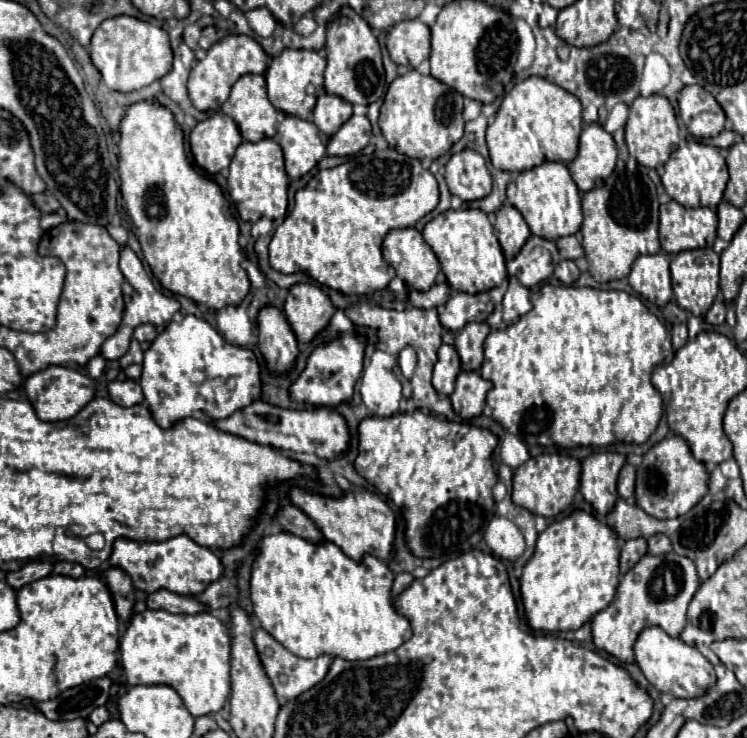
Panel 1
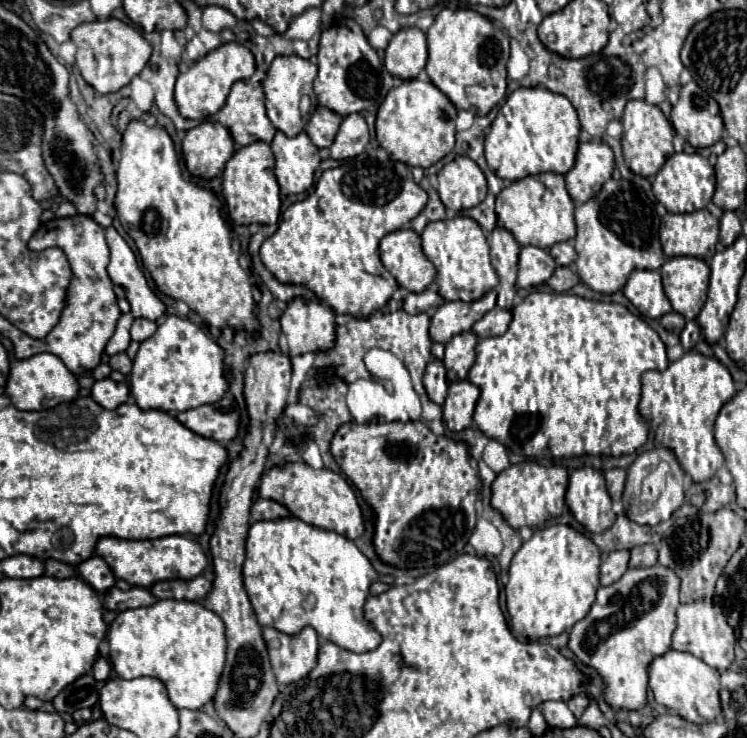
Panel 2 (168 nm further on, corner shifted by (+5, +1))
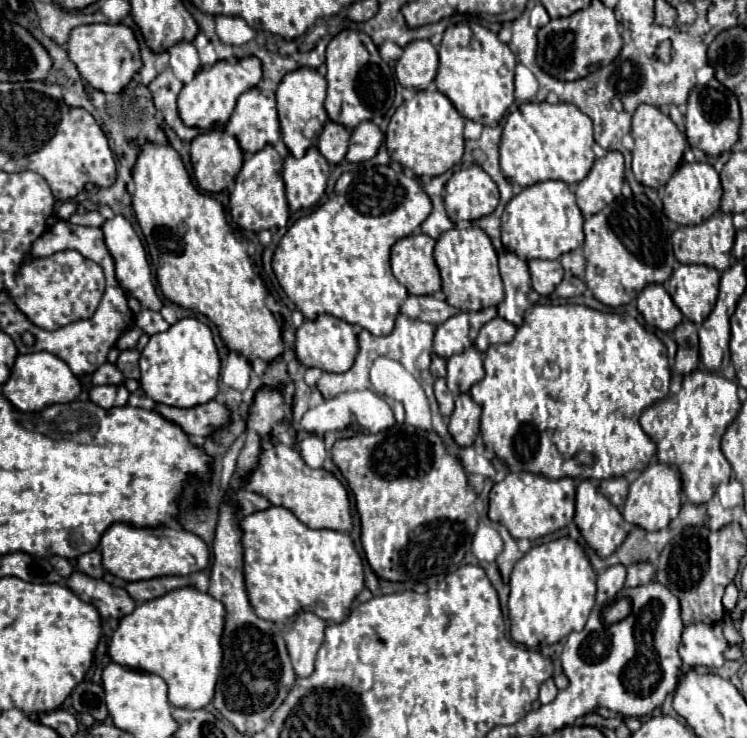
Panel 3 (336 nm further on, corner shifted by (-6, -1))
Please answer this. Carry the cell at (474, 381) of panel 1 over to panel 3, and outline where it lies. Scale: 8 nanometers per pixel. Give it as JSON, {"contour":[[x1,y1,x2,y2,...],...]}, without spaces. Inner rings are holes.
{"contour":[[461,393,455,399,455,411,449,419,449,433,461,447,473,445,475,437,479,435,479,417,481,405,471,399,469,393]]}

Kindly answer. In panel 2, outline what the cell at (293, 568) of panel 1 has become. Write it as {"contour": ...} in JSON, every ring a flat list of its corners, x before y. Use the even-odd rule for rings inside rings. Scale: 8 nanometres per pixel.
{"contour":[[280,517,274,521,256,521,252,523,246,539,246,561,244,561,244,587,248,599,254,607,256,619,262,627,274,627,282,633,296,635,302,627,310,625,316,629,322,641,332,641,342,649,354,653,366,653,380,645,382,637,366,623,364,619,364,603,368,597,368,589,372,581,384,581,388,585,394,584,393,577,380,577,370,561,360,553,360,549,348,537,316,529,296,517],[306,595,316,597,314,611,304,611,302,601]]}

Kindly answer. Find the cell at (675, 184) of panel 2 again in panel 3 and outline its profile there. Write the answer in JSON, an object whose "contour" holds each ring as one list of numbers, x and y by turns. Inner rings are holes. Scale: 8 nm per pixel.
{"contour":[[683,163,673,177,663,187,663,209,667,217,679,225,697,225,699,221,707,221,711,213,719,211,723,189,719,181,719,173,709,163]]}

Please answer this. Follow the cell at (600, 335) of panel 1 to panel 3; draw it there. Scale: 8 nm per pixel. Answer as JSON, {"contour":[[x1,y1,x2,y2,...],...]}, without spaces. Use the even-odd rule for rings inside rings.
{"contour":[[535,303,525,311,525,323,517,329,517,335,511,343,491,345,487,349,487,353,485,353,485,377,471,387,469,395,473,397,473,401,477,401,483,407,481,435,483,435,485,447,493,449,495,455,499,459,503,459,511,471,531,471,531,473,539,473,539,475,545,475,551,479,559,479,559,477,607,479,607,477,619,477,619,475,625,475,629,471,643,469,649,463,649,459,653,457,653,453,657,451,657,445,641,429,639,415,643,413,643,409,647,409,655,401,667,397,667,393,669,393,671,365,667,359,667,347,663,345,663,341,655,333,647,331,637,319,627,315,627,321,619,323,619,327,609,327,609,317,617,317,617,315,601,313,601,311,589,309,585,305,539,305,539,303],[551,367,559,367,555,377,547,377,547,369,551,369]]}

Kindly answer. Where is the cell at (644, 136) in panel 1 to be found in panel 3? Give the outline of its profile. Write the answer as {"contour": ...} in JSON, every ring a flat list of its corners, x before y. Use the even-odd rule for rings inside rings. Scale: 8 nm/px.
{"contour":[[639,105,633,115,633,127,631,135,635,139,633,149,633,173,635,179,641,185,659,189,669,181,669,177,675,173,683,159,683,151,687,145,687,137,677,129,677,125,671,121,669,115,665,115,661,109,653,105]]}

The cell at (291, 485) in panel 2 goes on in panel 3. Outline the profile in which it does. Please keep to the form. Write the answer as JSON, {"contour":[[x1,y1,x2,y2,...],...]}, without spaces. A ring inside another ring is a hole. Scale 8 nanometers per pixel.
{"contour":[[269,441,263,445,259,465,245,479,243,487,267,497,273,505,283,505,285,509,291,509,295,517,299,517,299,521,303,521,311,529,331,529,345,533,353,529,349,491,343,487,343,483,325,469,311,469,309,465,305,465,295,449,283,443,275,445]]}

